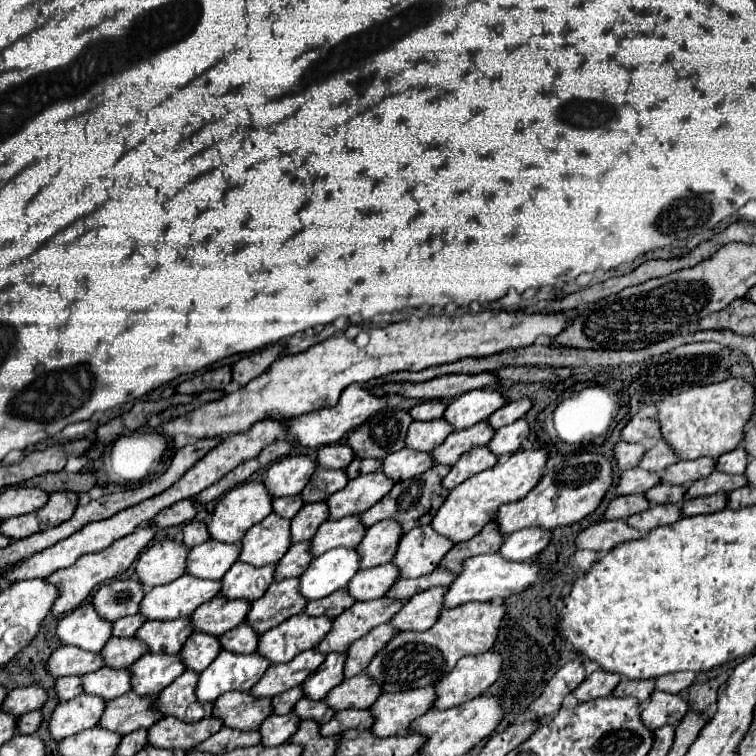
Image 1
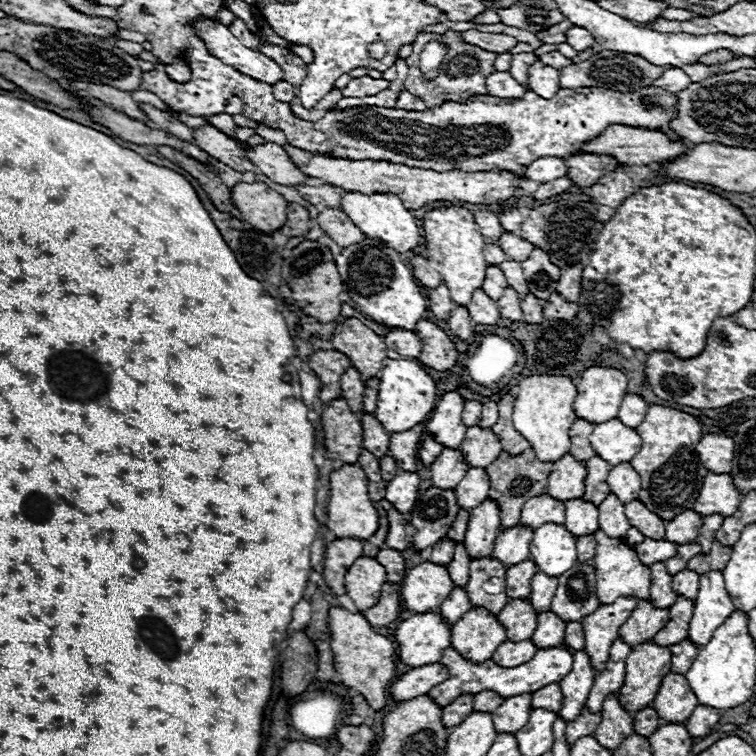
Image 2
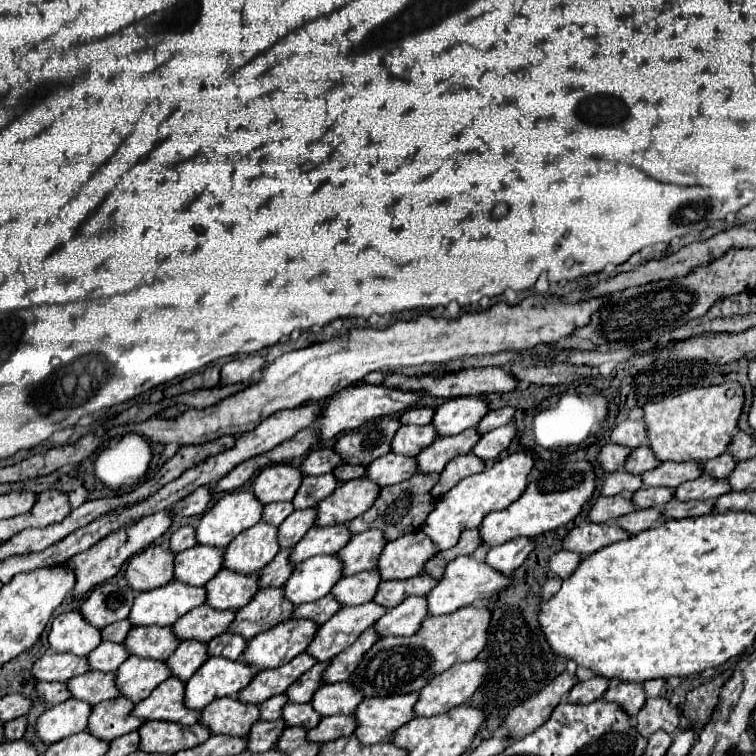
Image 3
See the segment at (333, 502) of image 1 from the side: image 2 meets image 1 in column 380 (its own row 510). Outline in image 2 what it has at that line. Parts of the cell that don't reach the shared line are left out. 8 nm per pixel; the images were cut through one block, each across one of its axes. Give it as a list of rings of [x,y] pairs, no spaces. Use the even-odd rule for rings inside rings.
[[[484,500],[470,512],[468,528],[464,532],[464,546],[472,560],[486,558],[492,552],[494,540],[500,532],[500,510],[492,500]]]

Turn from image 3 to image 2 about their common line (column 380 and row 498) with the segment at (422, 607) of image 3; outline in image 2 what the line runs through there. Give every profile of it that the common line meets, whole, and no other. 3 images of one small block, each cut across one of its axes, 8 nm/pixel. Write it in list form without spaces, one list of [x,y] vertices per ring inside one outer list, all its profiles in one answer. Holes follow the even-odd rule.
[[[620,464],[618,468],[612,468],[606,478],[606,484],[622,504],[628,504],[638,498],[640,476],[630,468],[630,464]]]

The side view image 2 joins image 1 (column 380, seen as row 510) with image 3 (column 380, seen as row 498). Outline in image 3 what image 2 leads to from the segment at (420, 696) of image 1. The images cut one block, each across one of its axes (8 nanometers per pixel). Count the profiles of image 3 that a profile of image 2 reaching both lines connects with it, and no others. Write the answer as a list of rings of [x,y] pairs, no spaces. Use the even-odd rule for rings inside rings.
[[[416,692],[392,698],[366,698],[356,710],[356,736],[362,744],[378,744],[388,740],[392,730],[410,722],[416,704]]]

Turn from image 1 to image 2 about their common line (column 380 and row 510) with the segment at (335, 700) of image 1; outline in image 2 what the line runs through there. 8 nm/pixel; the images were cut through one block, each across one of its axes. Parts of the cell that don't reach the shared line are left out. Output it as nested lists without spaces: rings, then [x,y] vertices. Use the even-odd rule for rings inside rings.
[[[690,510],[690,512],[682,512],[682,516],[676,516],[670,524],[666,524],[666,540],[674,542],[674,544],[688,544],[694,542],[698,538],[698,530],[702,526],[702,518]]]

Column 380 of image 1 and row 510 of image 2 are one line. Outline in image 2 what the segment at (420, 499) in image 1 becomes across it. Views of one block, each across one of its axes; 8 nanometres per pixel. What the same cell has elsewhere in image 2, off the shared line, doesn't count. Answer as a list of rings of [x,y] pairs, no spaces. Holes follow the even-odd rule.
[[[528,448],[526,452],[522,452],[522,456],[506,456],[506,452],[502,452],[488,468],[486,474],[490,478],[490,490],[488,490],[488,498],[494,500],[500,508],[500,528],[512,528],[518,524],[520,520],[520,512],[522,506],[526,504],[526,500],[530,500],[532,496],[540,496],[546,490],[548,484],[548,476],[550,476],[550,468],[552,464],[542,464],[538,458],[534,458],[534,450]]]

